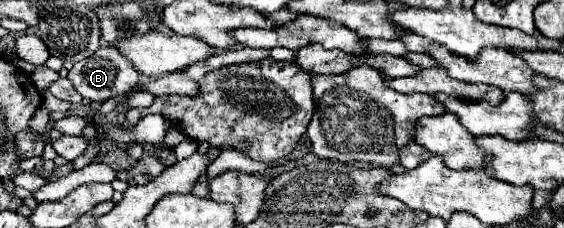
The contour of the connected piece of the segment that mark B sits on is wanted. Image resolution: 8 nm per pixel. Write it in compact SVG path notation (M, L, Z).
M101 46L91 58L85 58L81 62L77 62L67 76L75 90L91 100L91 102L105 102L109 98L123 98L125 94L131 94L133 90L137 90L143 84L143 74L139 74L135 70L135 66L131 66L131 62L127 62L127 58L123 58L123 54L119 54L119 50L115 50L113 46Z

